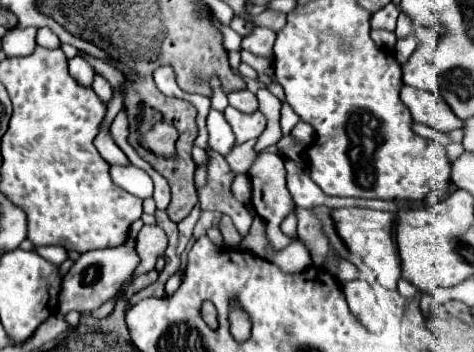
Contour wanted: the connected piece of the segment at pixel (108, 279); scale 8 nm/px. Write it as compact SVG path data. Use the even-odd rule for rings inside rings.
M128 237L122 245L118 247L108 247L108 249L94 249L84 253L74 267L64 275L62 281L62 291L58 297L58 311L62 315L70 313L70 311L78 311L78 313L88 313L98 309L100 305L108 303L110 299L114 299L118 295L118 291L122 289L122 285L132 277L132 273L136 271L140 263L140 257L136 253L136 241L132 237Z

